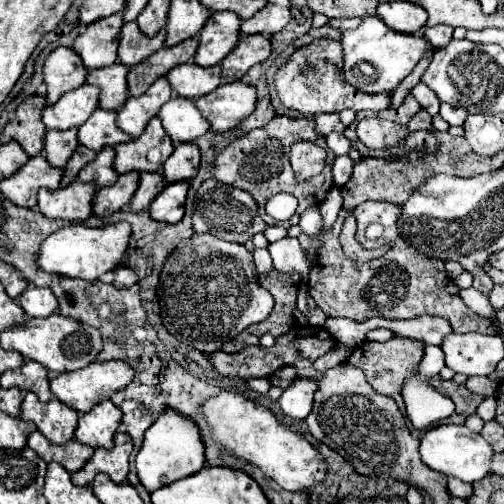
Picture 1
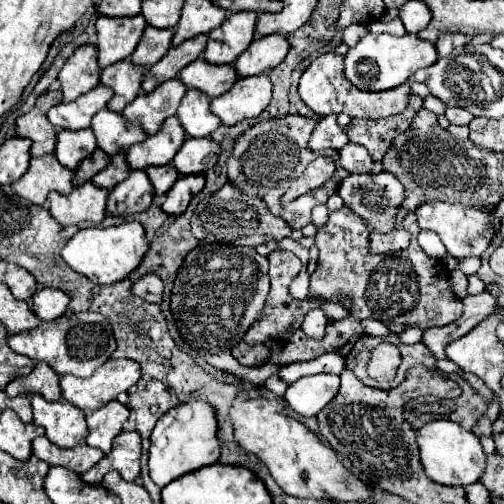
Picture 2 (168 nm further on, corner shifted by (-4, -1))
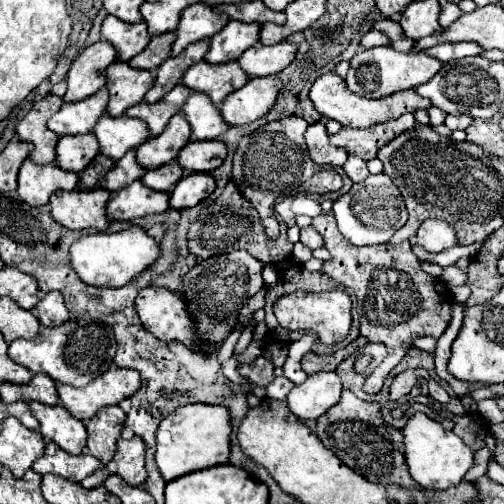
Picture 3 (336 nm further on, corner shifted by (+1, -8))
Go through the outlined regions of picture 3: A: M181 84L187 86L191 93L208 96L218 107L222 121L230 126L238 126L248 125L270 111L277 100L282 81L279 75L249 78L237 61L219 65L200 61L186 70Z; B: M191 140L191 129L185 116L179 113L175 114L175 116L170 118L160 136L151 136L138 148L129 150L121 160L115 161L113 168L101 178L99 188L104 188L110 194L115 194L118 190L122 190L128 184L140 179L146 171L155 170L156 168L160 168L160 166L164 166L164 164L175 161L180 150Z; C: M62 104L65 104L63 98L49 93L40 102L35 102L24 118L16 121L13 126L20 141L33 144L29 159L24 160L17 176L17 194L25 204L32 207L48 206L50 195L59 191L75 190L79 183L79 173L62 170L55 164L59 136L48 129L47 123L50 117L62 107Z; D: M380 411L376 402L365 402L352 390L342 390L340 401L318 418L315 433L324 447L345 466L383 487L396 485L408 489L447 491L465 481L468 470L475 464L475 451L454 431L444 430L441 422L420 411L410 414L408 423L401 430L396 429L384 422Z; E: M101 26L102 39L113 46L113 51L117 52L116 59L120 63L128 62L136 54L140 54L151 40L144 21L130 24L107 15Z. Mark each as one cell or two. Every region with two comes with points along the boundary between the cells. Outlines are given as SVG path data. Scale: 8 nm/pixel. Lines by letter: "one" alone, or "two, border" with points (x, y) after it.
A: two, border (249, 79), (240, 87), (234, 89), (218, 107)
B: two, border (135, 149), (136, 162), (146, 170)
C: two, border (29, 158), (33, 163), (54, 163)
D: two, border (401, 430), (404, 448), (403, 456), (409, 474), (423, 488)
E: one

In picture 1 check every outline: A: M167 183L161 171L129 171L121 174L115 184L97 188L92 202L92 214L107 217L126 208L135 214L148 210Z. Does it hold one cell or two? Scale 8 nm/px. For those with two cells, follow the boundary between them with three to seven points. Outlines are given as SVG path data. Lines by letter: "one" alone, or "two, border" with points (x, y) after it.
A: two, border (140, 173), (136, 189), (130, 197), (127, 207)

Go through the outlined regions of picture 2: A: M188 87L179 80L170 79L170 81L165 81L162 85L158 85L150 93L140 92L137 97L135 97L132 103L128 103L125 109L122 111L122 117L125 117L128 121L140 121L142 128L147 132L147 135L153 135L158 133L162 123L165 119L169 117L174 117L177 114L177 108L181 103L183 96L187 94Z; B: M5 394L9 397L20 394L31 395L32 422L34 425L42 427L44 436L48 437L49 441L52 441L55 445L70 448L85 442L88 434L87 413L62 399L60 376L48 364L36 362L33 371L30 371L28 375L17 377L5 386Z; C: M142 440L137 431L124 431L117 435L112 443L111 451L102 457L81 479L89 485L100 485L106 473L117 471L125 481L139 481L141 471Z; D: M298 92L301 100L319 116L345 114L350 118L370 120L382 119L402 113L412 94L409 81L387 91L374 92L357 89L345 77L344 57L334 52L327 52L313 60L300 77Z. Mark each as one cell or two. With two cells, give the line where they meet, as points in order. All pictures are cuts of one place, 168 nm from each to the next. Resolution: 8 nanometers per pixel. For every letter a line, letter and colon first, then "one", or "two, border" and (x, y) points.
A: one
B: two, border (31, 395), (37, 393), (50, 401), (61, 399)
C: one
D: one

